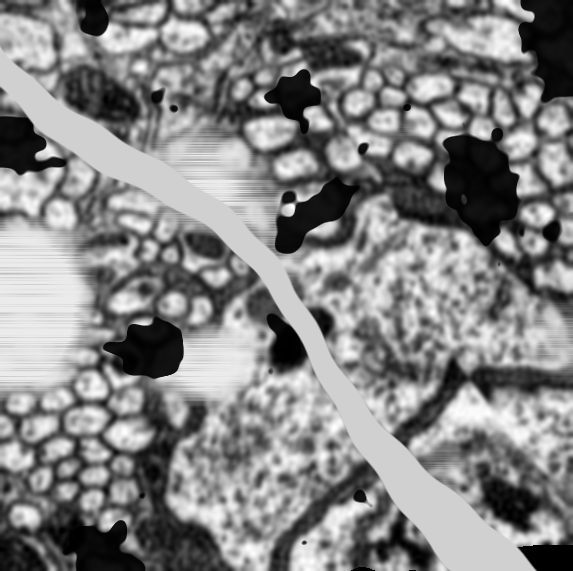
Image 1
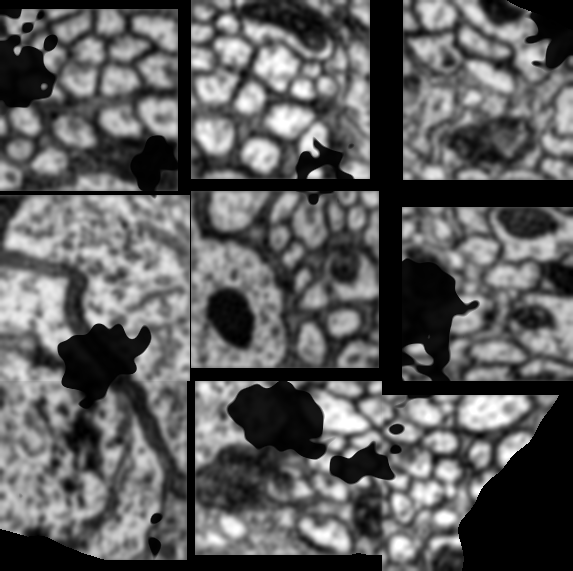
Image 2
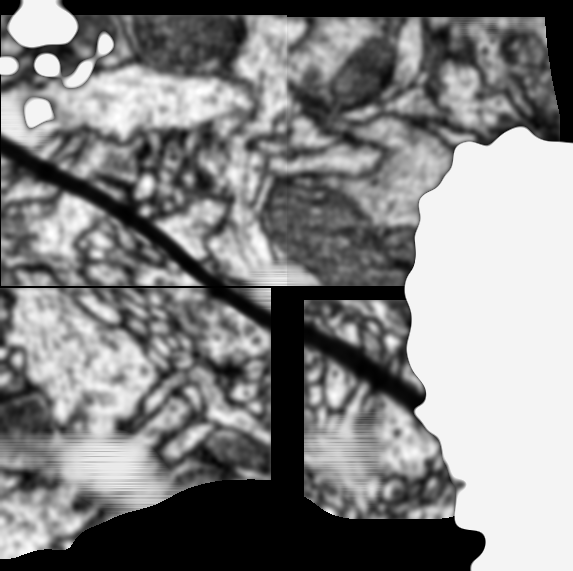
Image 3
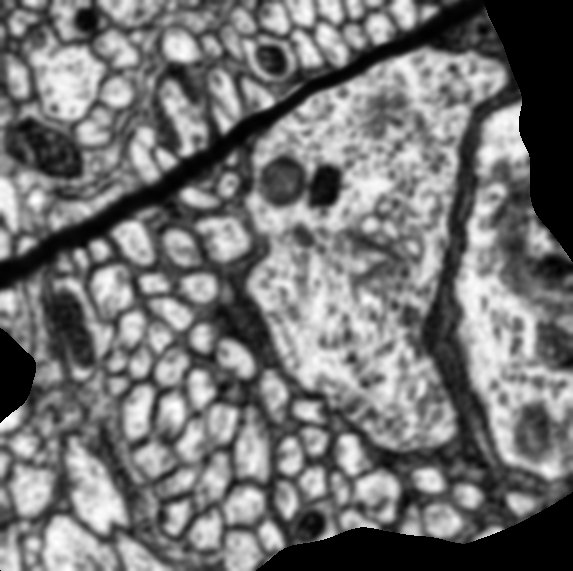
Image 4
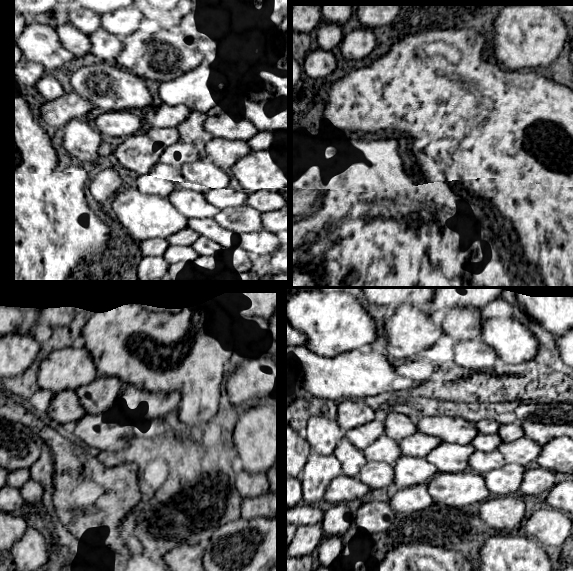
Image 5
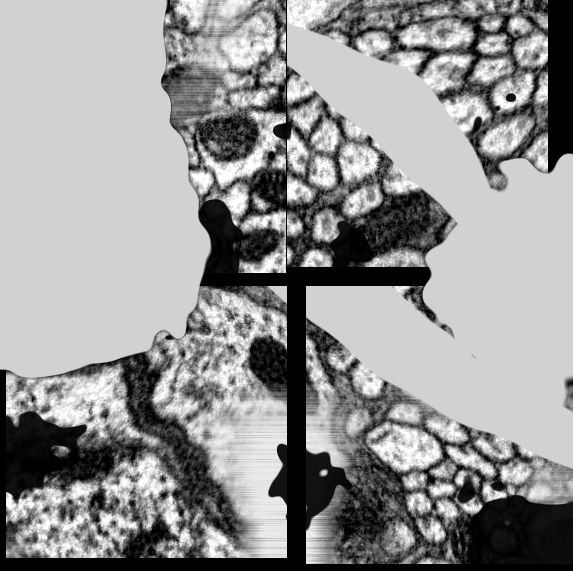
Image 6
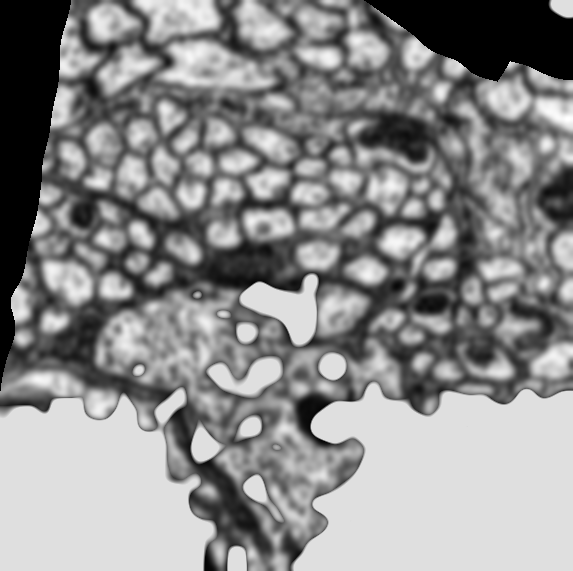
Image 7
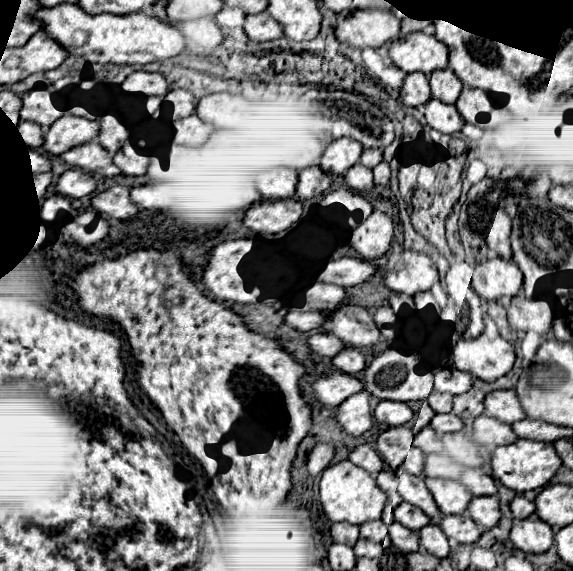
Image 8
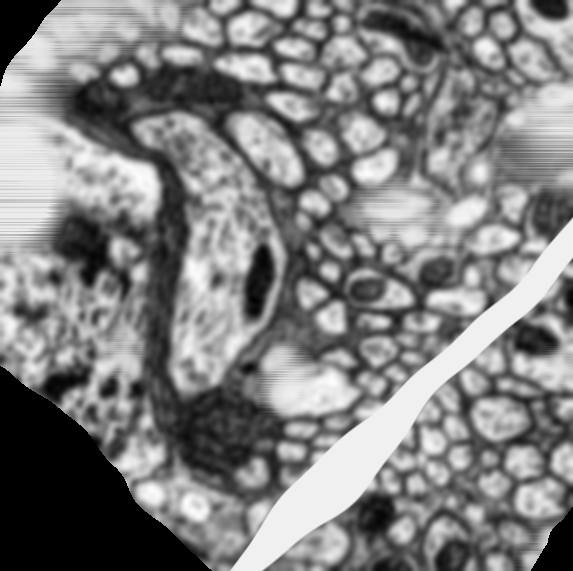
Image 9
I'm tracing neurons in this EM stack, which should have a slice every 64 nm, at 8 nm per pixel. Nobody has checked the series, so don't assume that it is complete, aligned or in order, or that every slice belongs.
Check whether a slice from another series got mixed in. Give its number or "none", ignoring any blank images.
3

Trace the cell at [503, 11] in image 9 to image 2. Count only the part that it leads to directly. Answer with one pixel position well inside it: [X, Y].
[436, 15]

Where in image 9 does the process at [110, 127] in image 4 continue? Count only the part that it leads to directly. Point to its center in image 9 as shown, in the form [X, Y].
[514, 197]

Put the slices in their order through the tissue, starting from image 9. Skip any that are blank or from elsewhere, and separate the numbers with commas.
9, 8, 6, 5, 2, 7, 1, 4

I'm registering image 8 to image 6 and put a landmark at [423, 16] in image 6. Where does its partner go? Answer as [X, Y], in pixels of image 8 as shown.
[225, 89]

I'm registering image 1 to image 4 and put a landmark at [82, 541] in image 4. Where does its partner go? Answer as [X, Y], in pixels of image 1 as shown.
[514, 6]

